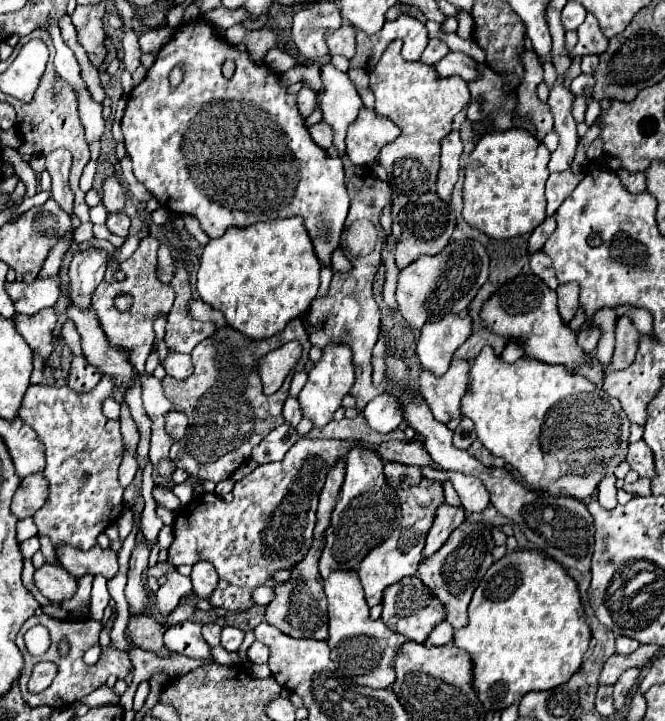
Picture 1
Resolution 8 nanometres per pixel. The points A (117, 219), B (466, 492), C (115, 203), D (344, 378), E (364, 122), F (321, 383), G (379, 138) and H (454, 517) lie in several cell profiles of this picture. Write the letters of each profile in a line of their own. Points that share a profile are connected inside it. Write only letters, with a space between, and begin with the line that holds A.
A
B
C
D F
E G
H

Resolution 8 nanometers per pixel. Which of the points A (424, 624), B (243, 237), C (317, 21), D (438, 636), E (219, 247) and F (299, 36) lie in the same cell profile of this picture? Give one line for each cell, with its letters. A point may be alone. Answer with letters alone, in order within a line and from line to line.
A
B E
C F
D

